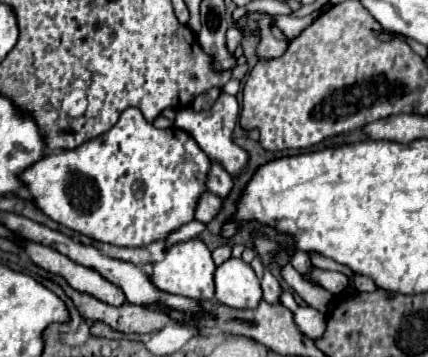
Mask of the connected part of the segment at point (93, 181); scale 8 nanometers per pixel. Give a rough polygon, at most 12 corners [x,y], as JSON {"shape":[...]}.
{"shape":[[128,108],[18,178],[54,222],[148,246],[194,220],[210,158]]}

